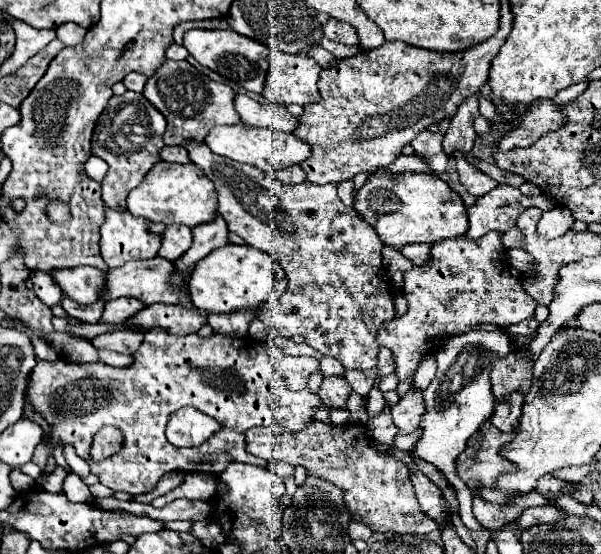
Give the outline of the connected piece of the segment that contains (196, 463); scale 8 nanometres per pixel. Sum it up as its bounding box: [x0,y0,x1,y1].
[29,330,321,494]

